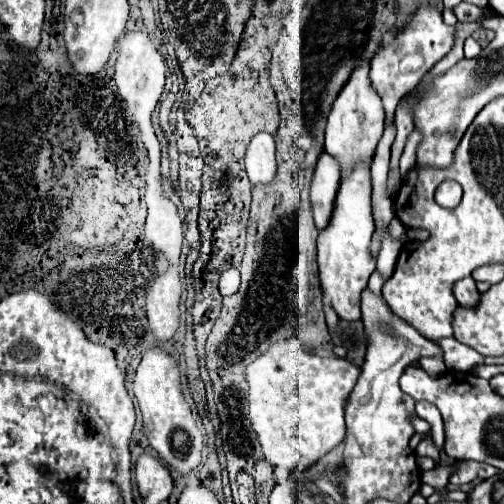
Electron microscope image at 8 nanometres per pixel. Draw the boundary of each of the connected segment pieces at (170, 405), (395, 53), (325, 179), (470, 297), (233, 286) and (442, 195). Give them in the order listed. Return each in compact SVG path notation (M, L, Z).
M157 346L149 348L137 366L133 394L143 416L143 432L149 438L149 444L159 452L159 458L183 474L197 468L201 464L205 436L197 428L191 408L181 392L181 370L173 356Z
M433 6L419 8L419 12L415 14L415 20L411 20L411 24L407 24L401 32L393 34L391 40L389 40L389 36L385 36L385 42L379 48L379 52L375 54L375 58L371 60L371 70L369 70L371 86L383 100L385 127L394 123L395 107L399 104L399 100L407 92L411 92L419 84L421 76L437 60L441 60L445 54L449 54L449 50L453 46L455 46L455 26L447 26L441 18L441 12L437 12Z
M323 154L323 158L319 158L313 184L311 184L311 204L313 204L315 226L319 232L323 232L333 218L339 184L341 184L341 178L339 178L339 168L335 160Z
M471 276L455 282L453 294L461 306L471 306L471 304L477 304L477 300L479 300L479 292L477 292L475 280Z
M229 268L221 274L221 282L219 282L219 292L221 296L229 296L229 294L235 294L239 290L239 284L241 284L241 276L239 276L239 270L237 268Z
M443 182L437 192L435 192L435 200L439 206L445 208L455 208L462 198L461 186L455 182Z

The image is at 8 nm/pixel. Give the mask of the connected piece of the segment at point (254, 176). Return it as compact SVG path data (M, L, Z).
M259 132L257 136L253 136L245 152L245 166L251 186L273 182L277 162L275 162L275 140L271 134Z

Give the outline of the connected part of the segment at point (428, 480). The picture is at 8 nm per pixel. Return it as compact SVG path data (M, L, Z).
M455 465L452 466L440 466L429 471L424 471L421 475L421 482L428 484L434 489L444 488L449 482L449 477L453 472L457 470Z

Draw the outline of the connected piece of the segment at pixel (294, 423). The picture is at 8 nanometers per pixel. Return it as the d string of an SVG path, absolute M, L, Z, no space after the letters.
M293 336L293 338L287 338L287 340L275 342L263 356L259 356L255 362L251 362L251 364L247 366L247 382L249 382L249 420L251 420L253 430L255 430L257 436L259 436L259 442L261 442L261 446L263 446L265 458L267 458L275 468L281 466L281 468L287 468L287 470L295 470L295 468L305 470L309 464L313 464L315 460L319 460L321 456L325 456L331 448L335 448L335 446L343 440L343 436L345 436L343 406L345 406L345 400L349 398L351 390L353 390L355 384L357 384L357 376L359 376L359 366L353 366L351 362L347 362L347 360L343 360L343 358L321 358L321 356L317 356L317 354L305 352L305 348L301 346L299 338L295 338L295 336Z

